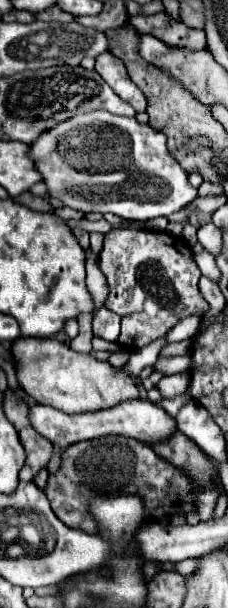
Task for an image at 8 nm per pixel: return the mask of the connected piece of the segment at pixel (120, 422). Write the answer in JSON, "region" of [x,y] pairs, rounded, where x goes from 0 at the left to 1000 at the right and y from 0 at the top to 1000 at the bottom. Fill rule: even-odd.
{"region":[[[544,658],[491,671],[351,678],[351,681],[289,681],[228,668],[158,664],[158,668],[132,668],[132,697],[158,711],[175,711],[193,720],[211,720],[228,730],[246,730],[263,737],[298,737],[307,730],[333,730],[351,724],[447,720],[474,714],[544,714],[544,717],[570,717],[570,720],[596,720],[596,724],[649,730],[649,727],[684,727],[702,720],[737,720],[772,707],[772,691],[754,684],[737,684],[702,668],[684,668],[649,658]]]}

